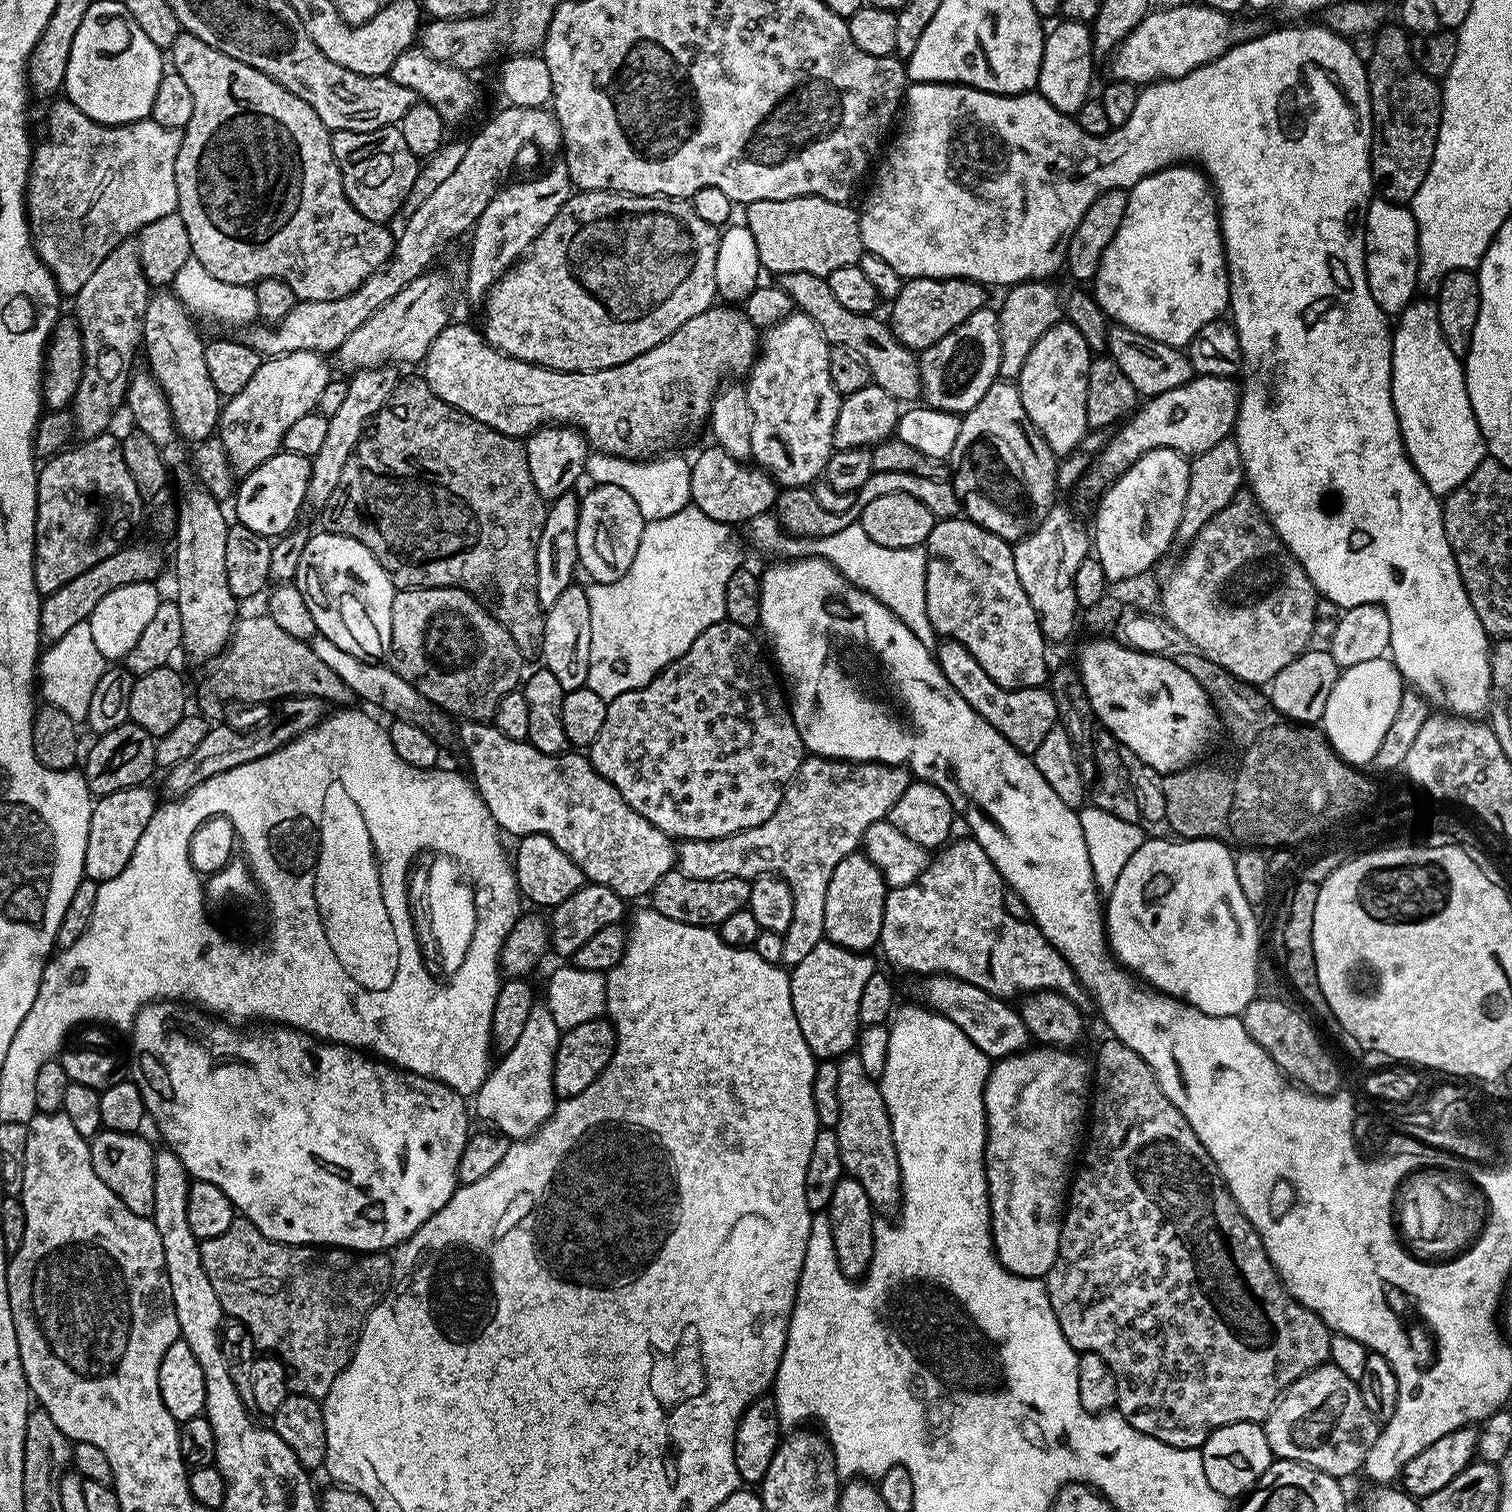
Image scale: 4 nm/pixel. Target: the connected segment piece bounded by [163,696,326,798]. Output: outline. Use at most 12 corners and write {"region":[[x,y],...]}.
{"region":[[287,697],[249,732],[209,727],[163,773],[169,797],[297,740],[325,701]]}

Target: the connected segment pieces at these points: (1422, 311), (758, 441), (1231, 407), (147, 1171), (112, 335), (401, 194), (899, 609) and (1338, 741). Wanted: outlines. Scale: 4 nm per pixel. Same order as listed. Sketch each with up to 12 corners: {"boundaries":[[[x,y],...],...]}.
{"boundaries":[[[1431,299],[1392,333],[1404,452],[1443,498],[1486,458]],[[794,310],[763,333],[746,387],[752,460],[821,479],[841,394],[830,345]],[[1197,375],[1147,397],[1107,437],[1083,487],[1142,454],[1191,458],[1233,435],[1241,385]],[[101,1130],[94,1174],[151,1217],[157,1149],[135,1132]],[[139,243],[102,260],[72,298],[85,359],[81,439],[127,399],[150,285]],[[399,127],[333,131],[344,193],[367,220],[401,211],[421,165]],[[860,523],[807,541],[935,649],[923,547],[870,542]],[[1388,658],[1341,671],[1322,731],[1371,765],[1406,684]]]}

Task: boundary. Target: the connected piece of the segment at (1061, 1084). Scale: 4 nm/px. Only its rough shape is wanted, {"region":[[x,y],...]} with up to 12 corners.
{"region":[[1032,1046],[988,1070],[992,1245],[1047,1277],[1090,1064]]}

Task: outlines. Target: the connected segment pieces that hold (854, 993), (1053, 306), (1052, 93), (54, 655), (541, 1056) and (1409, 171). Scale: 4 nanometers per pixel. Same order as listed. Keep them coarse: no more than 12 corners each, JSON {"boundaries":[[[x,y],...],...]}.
{"boundaries":[[[825,938],[791,969],[798,1030],[817,1061],[855,1049],[878,964]],[[1011,285],[998,304],[999,379],[1015,381],[1034,342],[1061,323],[1062,292]],[[1065,19],[1044,37],[1038,91],[1059,112],[1090,98],[1092,34]],[[87,622],[41,651],[38,692],[87,721],[106,661]],[[536,1002],[474,1093],[474,1112],[515,1142],[558,1103],[562,1030]],[[1403,27],[1366,61],[1372,182],[1407,205],[1430,170],[1442,88]]]}

